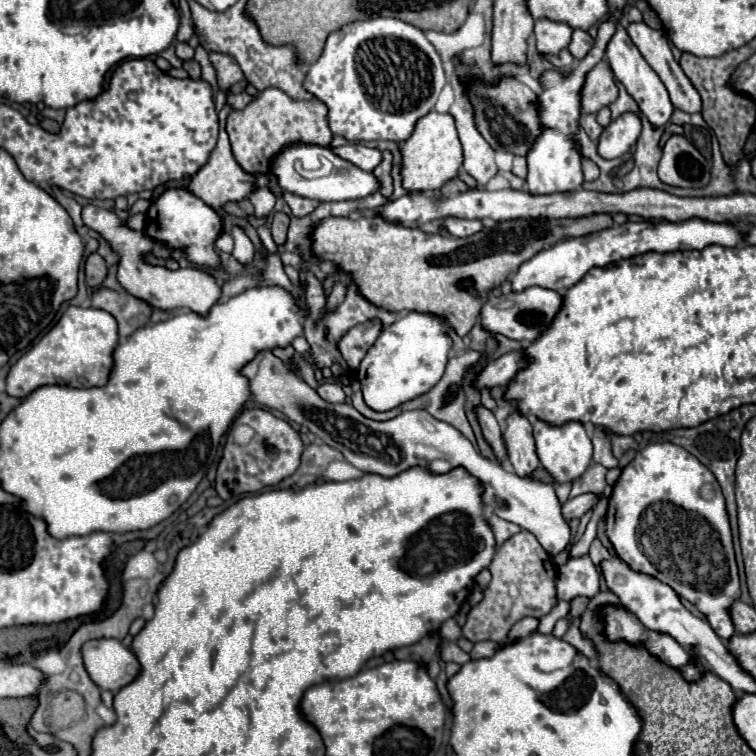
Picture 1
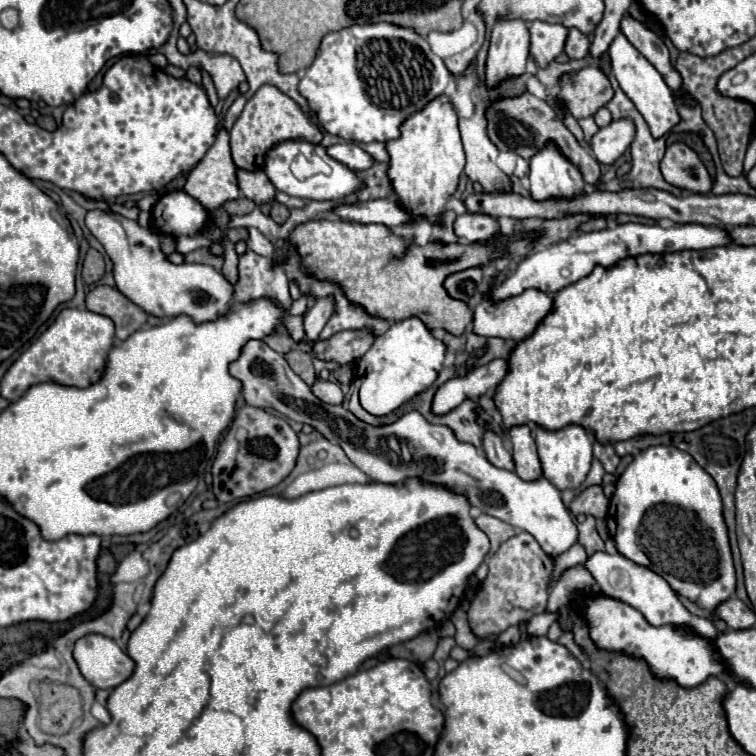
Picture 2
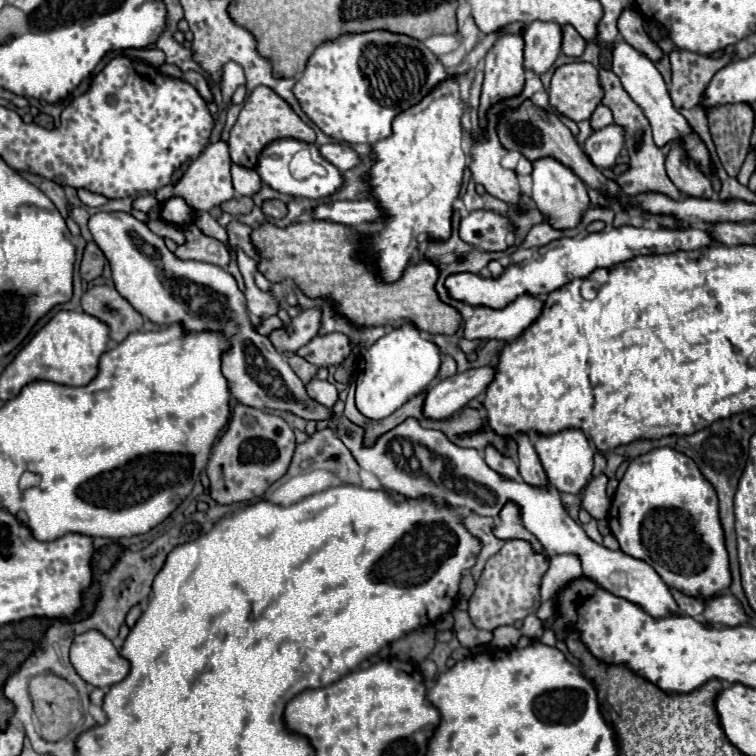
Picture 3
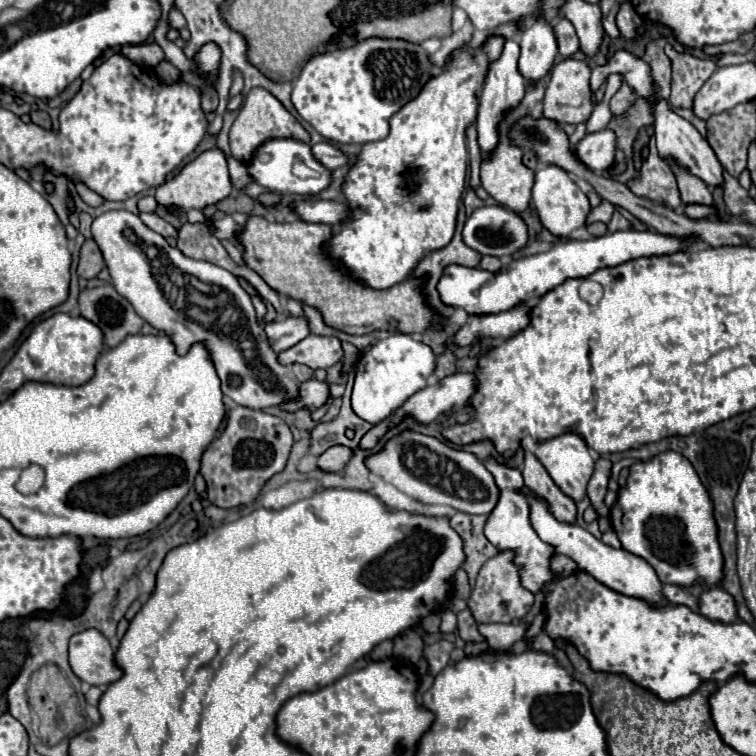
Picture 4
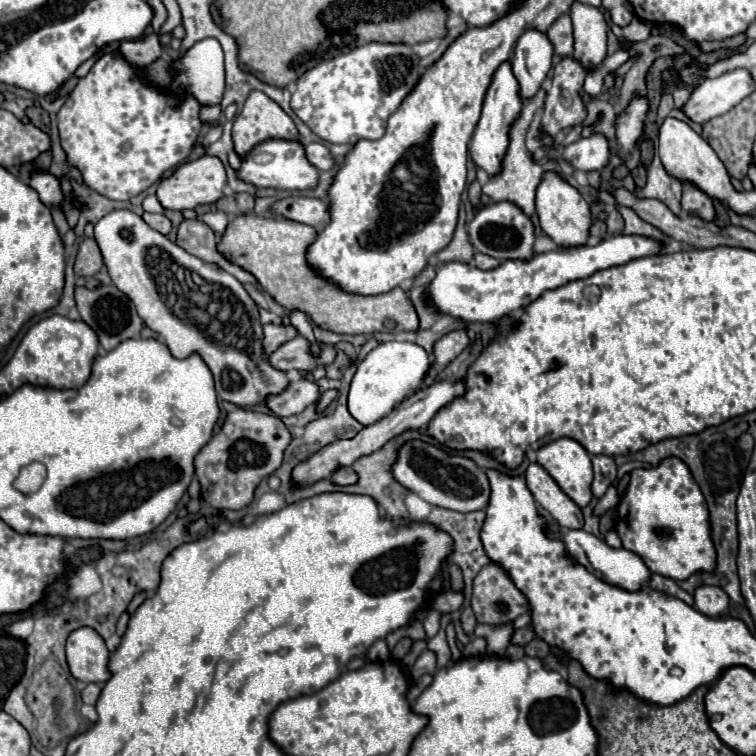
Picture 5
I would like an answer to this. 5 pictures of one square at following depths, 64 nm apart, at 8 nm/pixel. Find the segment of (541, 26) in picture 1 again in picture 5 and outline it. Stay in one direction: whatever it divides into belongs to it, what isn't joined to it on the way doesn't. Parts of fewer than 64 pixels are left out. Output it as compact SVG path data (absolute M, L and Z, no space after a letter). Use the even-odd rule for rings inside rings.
M526 30L516 42L512 54L512 72L520 80L520 98L532 98L552 66L552 44L544 32Z

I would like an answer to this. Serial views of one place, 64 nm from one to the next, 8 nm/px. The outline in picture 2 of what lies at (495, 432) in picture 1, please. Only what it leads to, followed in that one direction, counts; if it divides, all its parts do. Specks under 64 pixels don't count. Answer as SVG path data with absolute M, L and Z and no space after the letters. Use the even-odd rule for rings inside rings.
M486 432L484 434L484 452L486 452L486 458L488 458L490 464L494 464L496 468L504 468L504 470L514 472L512 454L504 448L500 436L496 436L492 432Z

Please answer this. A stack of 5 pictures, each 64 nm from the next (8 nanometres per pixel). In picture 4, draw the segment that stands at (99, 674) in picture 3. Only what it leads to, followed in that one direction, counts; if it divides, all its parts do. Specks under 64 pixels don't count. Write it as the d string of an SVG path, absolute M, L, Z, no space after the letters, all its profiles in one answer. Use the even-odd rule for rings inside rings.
M94 628L78 632L70 638L70 668L90 686L108 686L122 676L114 666L114 650L110 642Z

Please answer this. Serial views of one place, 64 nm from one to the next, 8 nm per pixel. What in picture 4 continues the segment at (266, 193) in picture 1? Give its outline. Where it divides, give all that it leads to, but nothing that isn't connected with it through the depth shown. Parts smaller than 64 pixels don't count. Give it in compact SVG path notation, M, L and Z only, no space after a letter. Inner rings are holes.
M234 156L228 158L228 168L230 168L230 176L232 176L232 182L236 184L244 184L248 182L248 172L246 172L246 164L236 160Z

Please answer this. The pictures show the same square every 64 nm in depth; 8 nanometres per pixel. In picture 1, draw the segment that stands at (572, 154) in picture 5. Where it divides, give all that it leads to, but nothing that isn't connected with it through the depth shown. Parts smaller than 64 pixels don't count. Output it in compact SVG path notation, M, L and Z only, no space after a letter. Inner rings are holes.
M622 114L620 118L612 120L598 138L598 154L604 160L614 160L626 154L640 136L640 118L636 114Z

